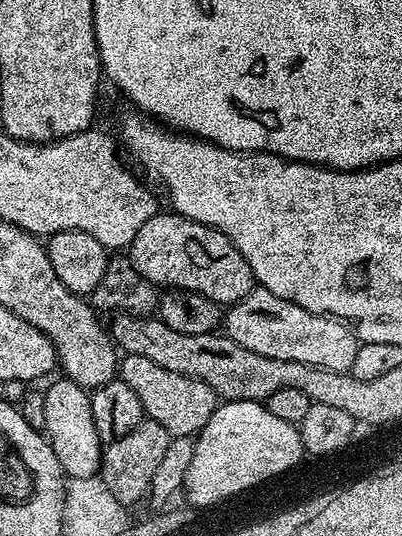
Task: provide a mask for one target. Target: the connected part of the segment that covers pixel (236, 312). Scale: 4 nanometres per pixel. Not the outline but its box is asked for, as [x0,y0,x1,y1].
[222,286,361,372]

